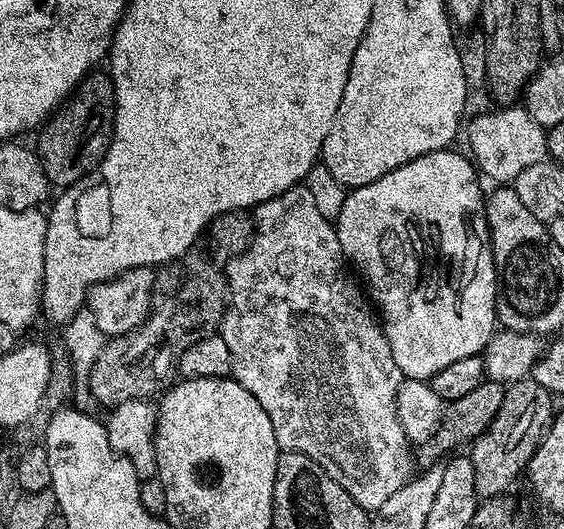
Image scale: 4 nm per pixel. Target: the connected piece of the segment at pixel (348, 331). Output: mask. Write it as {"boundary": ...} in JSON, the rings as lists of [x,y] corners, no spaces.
{"boundary":[[[306,186],[293,187],[258,204],[253,208],[252,214],[254,240],[250,243],[250,248],[240,253],[240,257],[230,260],[224,267],[228,306],[222,315],[220,334],[224,345],[228,345],[233,378],[237,379],[240,385],[244,385],[244,389],[248,389],[248,393],[252,393],[256,401],[260,401],[264,413],[268,413],[272,421],[272,429],[276,433],[276,441],[282,451],[304,453],[312,461],[319,463],[324,473],[328,473],[328,477],[332,477],[336,485],[343,487],[367,513],[377,512],[378,507],[384,505],[384,501],[388,501],[392,493],[403,487],[416,471],[414,459],[410,456],[412,444],[407,439],[396,413],[396,393],[404,378],[402,370],[398,368],[396,361],[392,361],[392,349],[388,345],[388,337],[382,329],[371,300],[357,282],[354,284],[350,280],[348,260],[346,254],[342,252],[335,224],[326,219],[324,213],[320,213],[320,209],[316,209],[316,201],[312,201],[312,193],[308,193]]]}

